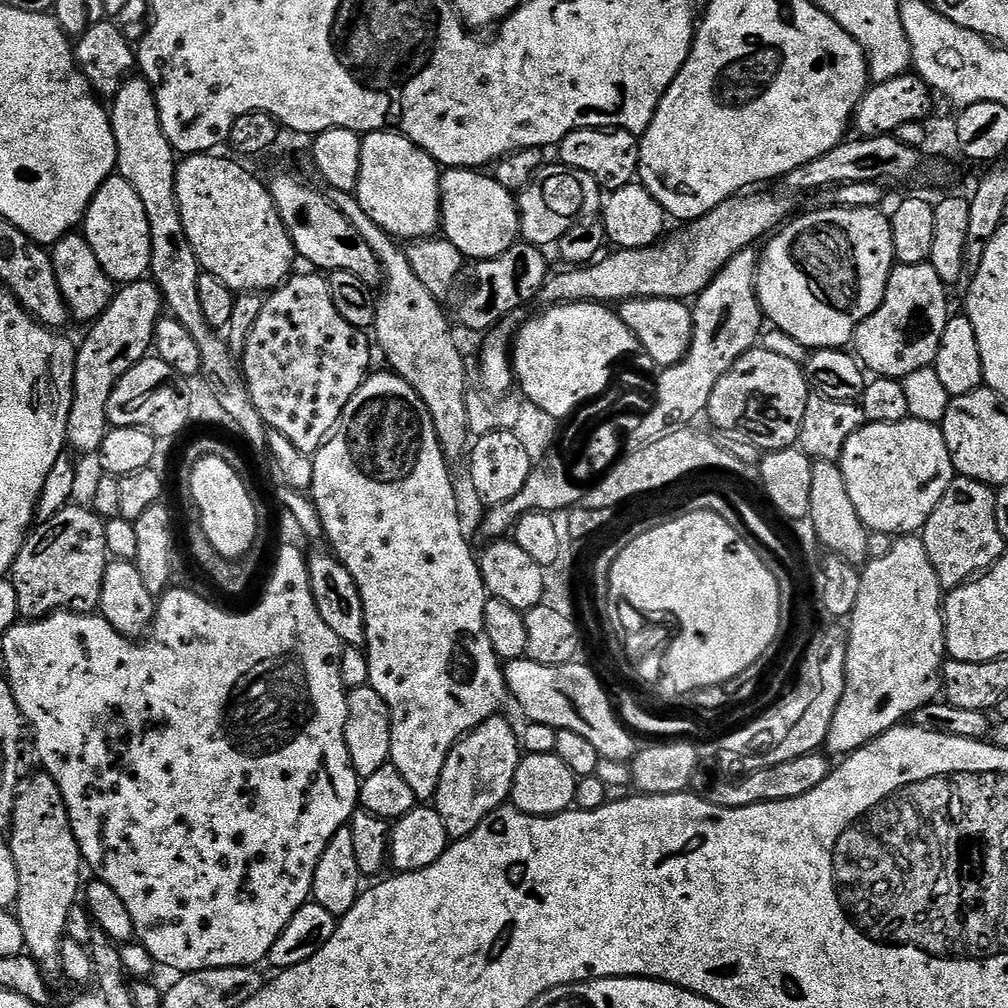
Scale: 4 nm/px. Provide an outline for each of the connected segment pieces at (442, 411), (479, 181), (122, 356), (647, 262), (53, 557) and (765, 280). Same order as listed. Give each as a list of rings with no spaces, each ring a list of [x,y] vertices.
[[[332,192],[330,199],[332,205],[350,222],[350,226],[358,230],[370,250],[374,250],[380,263],[384,293],[381,291],[376,301],[375,343],[378,348],[380,343],[388,359],[387,367],[401,376],[415,390],[418,398],[422,398],[434,422],[444,459],[449,465],[456,466],[460,459],[461,463],[469,455],[470,433],[464,398],[464,356],[455,338],[448,333],[449,313],[445,305],[436,300],[426,286],[422,286],[418,274],[414,274],[414,269],[410,267],[407,251],[372,221],[370,214],[366,214],[366,210],[362,210],[356,201],[355,195]]]
[[[454,168],[445,171],[440,177],[440,228],[443,239],[449,240],[469,261],[498,258],[498,254],[506,254],[510,246],[521,239],[520,210],[518,200],[511,192],[507,192],[491,174],[470,168]]]
[[[151,279],[125,284],[106,311],[89,327],[92,329],[85,334],[84,341],[79,341],[74,366],[74,398],[68,419],[67,447],[73,453],[99,453],[110,427],[110,394],[114,394],[114,386],[118,386],[122,374],[149,355],[156,338],[156,324],[162,319],[164,307],[164,297]]]
[[[756,190],[751,194],[733,196],[731,200],[719,204],[713,212],[708,212],[699,220],[691,221],[687,226],[681,227],[684,229],[677,236],[669,235],[663,242],[651,248],[612,250],[612,253],[609,251],[607,255],[593,263],[572,266],[564,270],[568,272],[553,271],[542,286],[538,297],[539,303],[544,303],[544,306],[590,303],[616,306],[626,300],[649,300],[650,298],[691,301],[706,290],[706,286],[723,270],[726,262],[730,262],[730,258],[737,256],[743,248],[753,247],[757,243],[755,240],[763,241],[771,237],[797,211],[795,195],[792,195],[793,197],[775,196],[772,192],[764,191],[768,190]]]
[[[66,507],[54,514],[54,518],[50,518],[45,524],[36,524],[27,533],[25,542],[12,563],[10,579],[18,594],[18,610],[24,620],[41,620],[43,616],[51,616],[53,612],[61,610],[92,614],[99,609],[102,578],[106,574],[106,566],[110,563],[105,521],[101,520],[91,507],[76,507]]]
[[[824,206],[821,209],[821,212],[808,212],[805,216],[797,215],[763,245],[764,252],[762,248],[756,266],[756,298],[765,317],[807,350],[843,349],[853,343],[856,328],[878,310],[886,294],[888,275],[896,259],[892,222],[885,213],[884,216],[880,213],[879,207]]]

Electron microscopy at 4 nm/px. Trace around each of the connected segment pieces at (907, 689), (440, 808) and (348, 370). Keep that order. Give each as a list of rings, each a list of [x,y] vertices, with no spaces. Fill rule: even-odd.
[[[919,535],[895,537],[886,558],[868,560],[863,565],[858,602],[852,611],[850,623],[852,625],[846,628],[848,653],[844,693],[838,702],[838,710],[834,710],[826,741],[827,751],[836,758],[857,752],[874,738],[886,734],[886,730],[905,723],[912,713],[933,703],[935,696],[932,695],[941,691],[942,669],[946,659],[942,589]]]
[[[500,714],[491,716],[474,731],[460,737],[442,766],[434,807],[453,841],[469,836],[495,808],[501,807],[511,797],[522,749],[517,729],[512,729],[502,717]]]
[[[320,274],[312,275],[316,276],[293,275],[265,299],[262,314],[258,314],[258,322],[254,322],[254,330],[248,335],[242,367],[252,404],[258,414],[262,414],[265,425],[273,432],[286,434],[302,454],[315,457],[336,428],[342,410],[346,410],[346,402],[358,394],[358,386],[368,379],[373,367],[373,345],[367,331],[350,326],[346,318],[334,310],[334,298],[330,298],[327,279]]]

